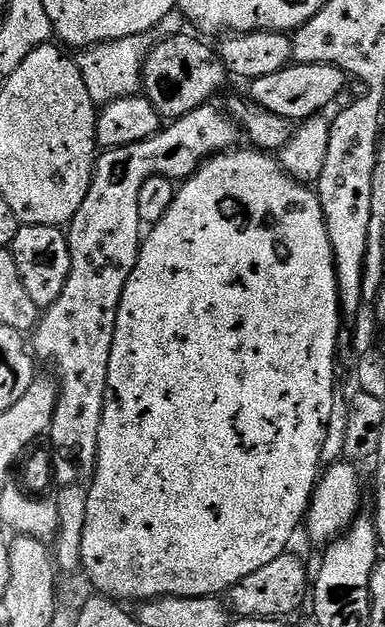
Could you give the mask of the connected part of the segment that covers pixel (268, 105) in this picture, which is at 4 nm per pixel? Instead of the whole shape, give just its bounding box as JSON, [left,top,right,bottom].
[249,63,347,123]

